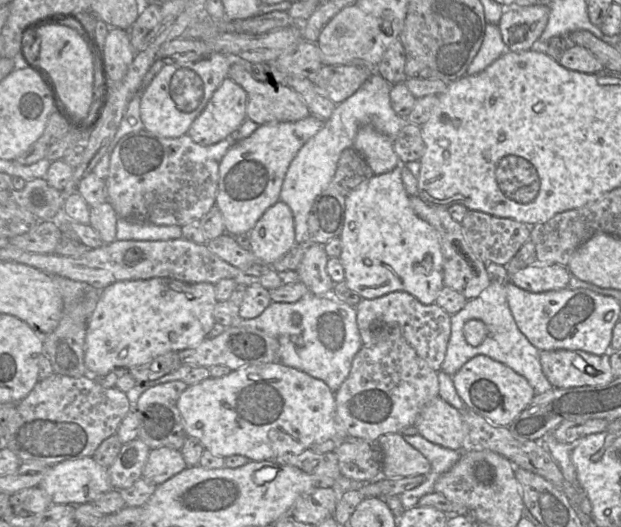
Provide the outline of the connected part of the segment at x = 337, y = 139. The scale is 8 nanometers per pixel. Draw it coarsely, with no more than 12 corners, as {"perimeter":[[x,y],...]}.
{"perimeter":[[375,72],[301,147],[281,187],[296,244],[341,152],[369,125],[394,139],[407,125]]}

